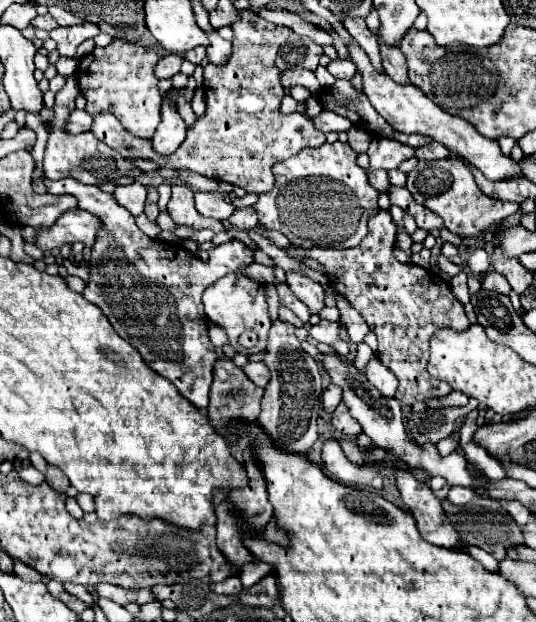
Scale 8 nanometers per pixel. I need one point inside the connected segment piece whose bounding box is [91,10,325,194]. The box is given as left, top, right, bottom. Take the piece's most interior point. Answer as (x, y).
(243, 132)

